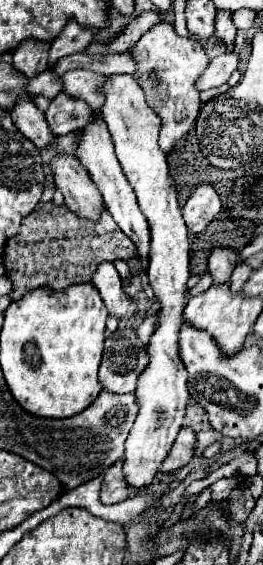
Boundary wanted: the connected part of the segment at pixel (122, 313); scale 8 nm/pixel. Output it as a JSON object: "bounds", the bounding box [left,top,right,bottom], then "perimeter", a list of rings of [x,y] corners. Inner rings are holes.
{"bounds":[91,263,137,319],"perimeter":[[[101,263],[99,269],[95,271],[91,283],[99,289],[109,315],[113,315],[117,319],[123,319],[123,317],[131,319],[137,315],[137,301],[125,293],[121,277],[113,263]]]}

